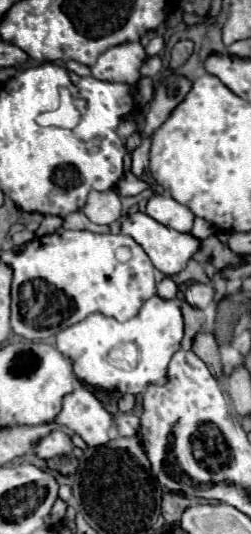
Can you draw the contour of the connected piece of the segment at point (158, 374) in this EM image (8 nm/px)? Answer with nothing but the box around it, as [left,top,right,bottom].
[57,297,183,395]

